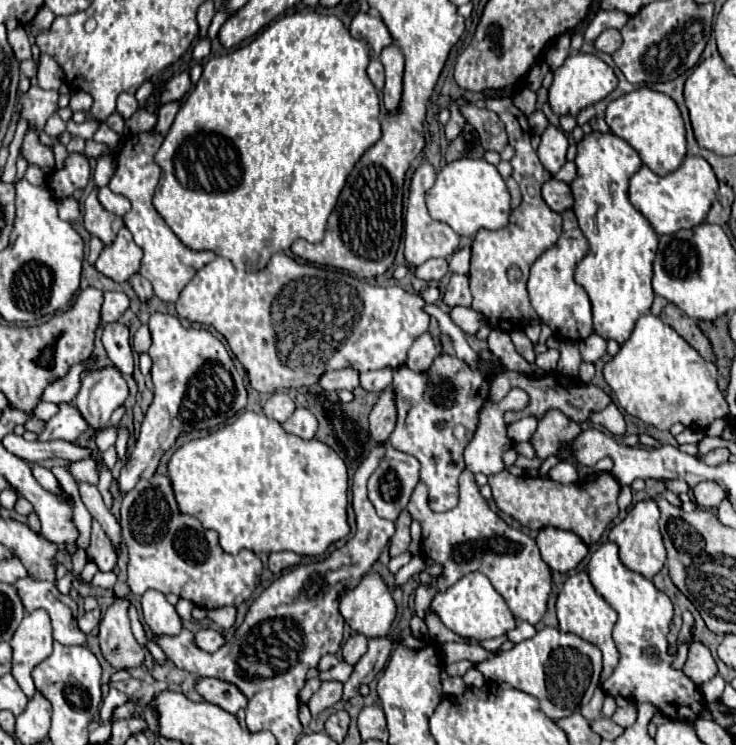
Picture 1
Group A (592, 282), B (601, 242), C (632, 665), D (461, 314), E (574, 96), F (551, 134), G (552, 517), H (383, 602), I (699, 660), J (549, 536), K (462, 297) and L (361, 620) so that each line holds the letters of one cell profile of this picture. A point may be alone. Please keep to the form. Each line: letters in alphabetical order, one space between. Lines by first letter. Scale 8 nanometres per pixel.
A B
C
D
E
F
G
H L
I
J
K

